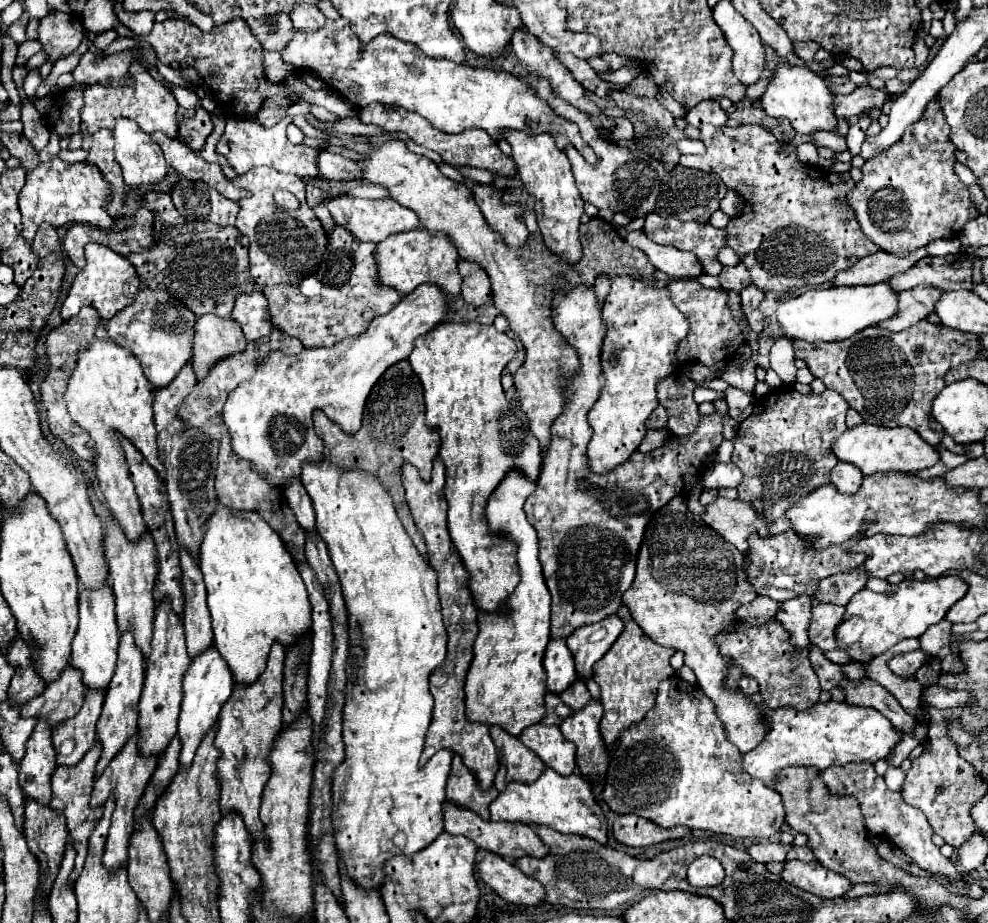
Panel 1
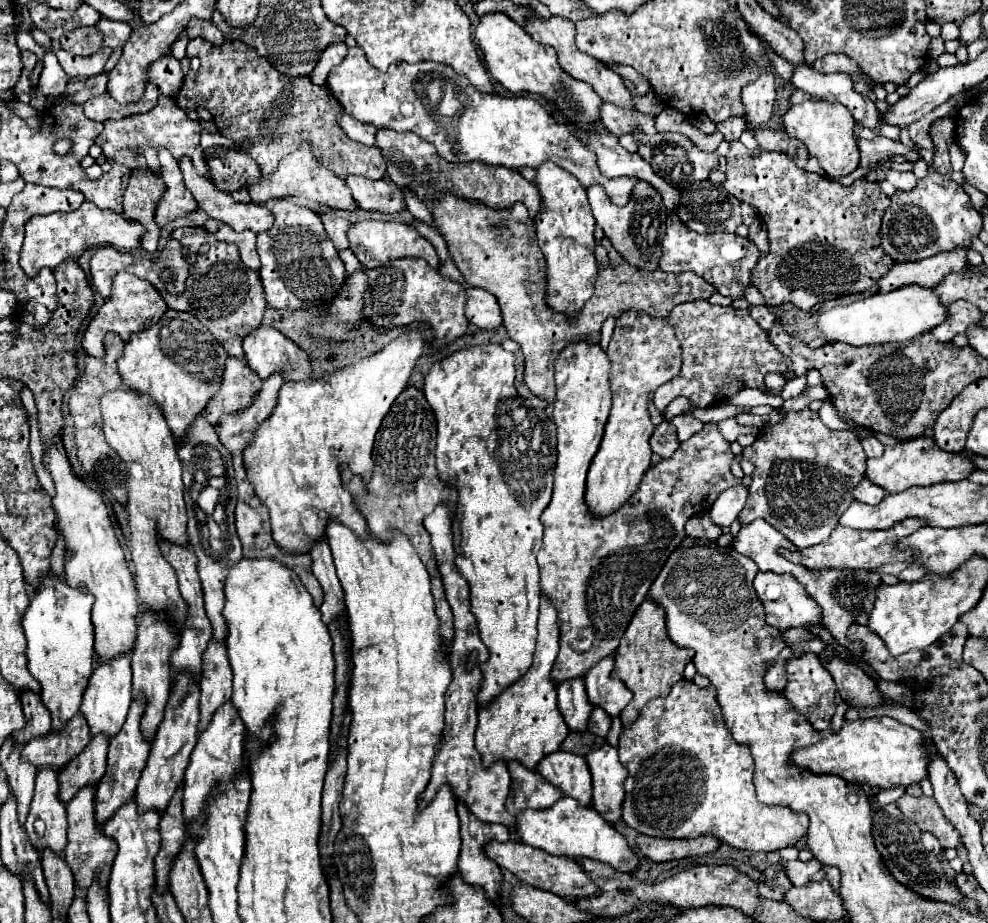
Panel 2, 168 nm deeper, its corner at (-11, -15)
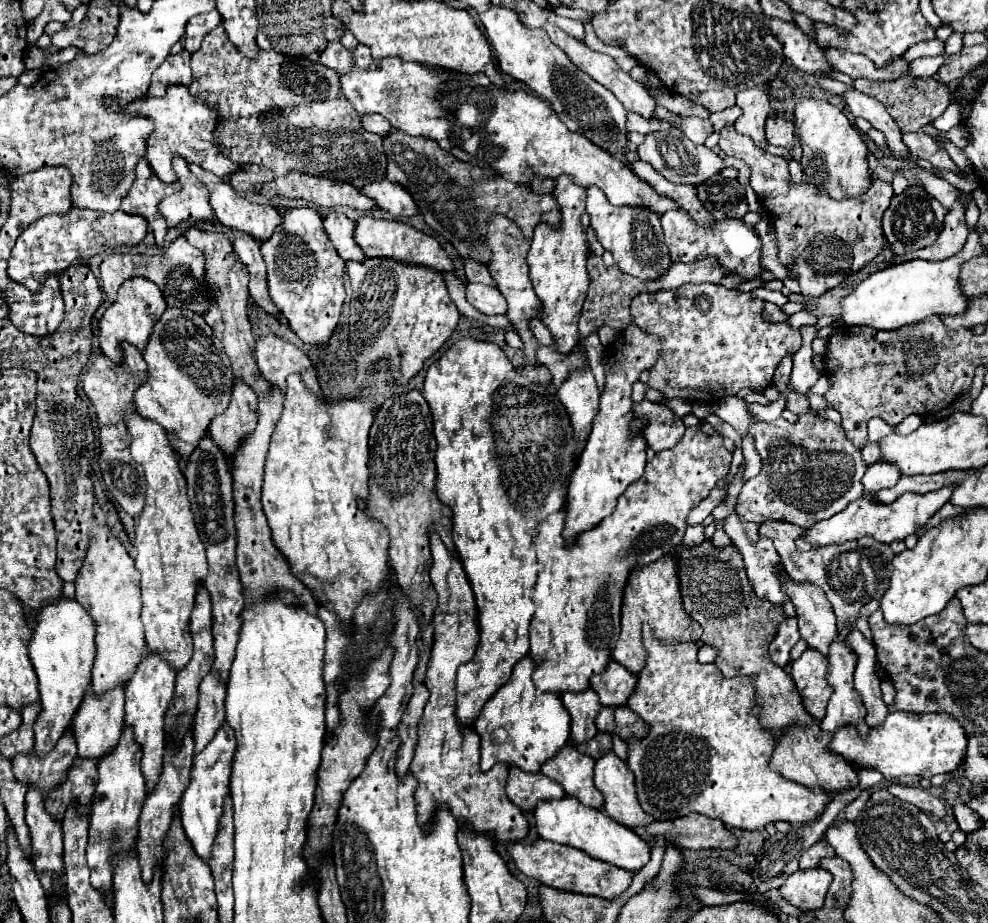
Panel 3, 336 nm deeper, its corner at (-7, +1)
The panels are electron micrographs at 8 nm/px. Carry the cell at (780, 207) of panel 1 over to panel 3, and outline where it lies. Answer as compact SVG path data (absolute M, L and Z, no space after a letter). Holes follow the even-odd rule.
M733 126L723 128L719 136L719 150L723 150L725 156L745 160L745 164L751 168L751 186L777 230L779 260L789 270L797 272L803 296L823 296L827 290L839 286L849 274L859 272L881 252L881 220L893 196L891 184L873 178L871 188L863 196L837 202L825 194L817 194L817 188L811 184L793 186L789 182L787 162L759 150L751 138L737 134Z

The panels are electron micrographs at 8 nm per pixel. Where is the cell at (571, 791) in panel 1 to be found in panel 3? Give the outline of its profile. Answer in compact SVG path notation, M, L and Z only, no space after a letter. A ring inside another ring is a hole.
M573 796L539 802L535 810L535 820L537 820L537 832L541 838L555 844L565 844L565 846L583 850L595 860L603 860L607 864L613 864L629 872L637 872L649 862L651 848L643 838L639 838L633 830L617 824L603 810L593 810L589 806L583 806Z

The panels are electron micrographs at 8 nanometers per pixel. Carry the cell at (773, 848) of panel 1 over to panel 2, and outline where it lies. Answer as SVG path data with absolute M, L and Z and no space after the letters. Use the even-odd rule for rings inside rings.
M789 860L783 862L783 872L789 876L793 886L803 886L809 882L809 878L821 870L823 864L819 864L817 860L809 860L809 862L801 862L801 860Z

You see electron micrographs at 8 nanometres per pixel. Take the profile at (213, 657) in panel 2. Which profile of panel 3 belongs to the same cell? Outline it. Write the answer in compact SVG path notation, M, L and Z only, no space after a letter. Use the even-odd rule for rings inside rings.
M209 672L201 686L199 686L199 708L195 714L193 726L193 740L195 740L195 754L199 754L209 742L211 736L223 726L225 722L225 684Z

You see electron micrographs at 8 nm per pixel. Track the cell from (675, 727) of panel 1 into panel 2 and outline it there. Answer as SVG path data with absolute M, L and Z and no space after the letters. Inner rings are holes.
M679 680L673 684L667 698L651 700L641 710L641 718L623 730L619 738L619 758L629 772L625 780L625 800L621 806L623 822L639 834L659 838L697 838L709 832L733 848L751 852L775 852L795 846L799 838L807 834L809 820L805 814L795 814L781 806L765 806L757 800L753 758L749 756L749 750L737 744L725 728L713 686L699 688L691 680Z

